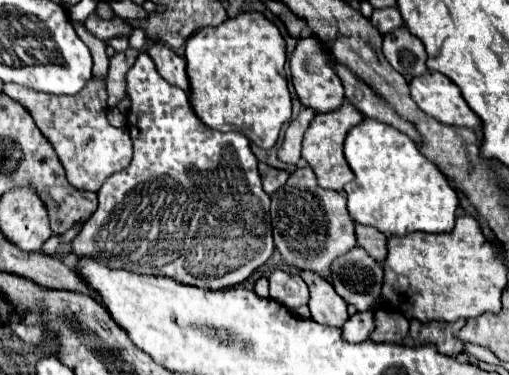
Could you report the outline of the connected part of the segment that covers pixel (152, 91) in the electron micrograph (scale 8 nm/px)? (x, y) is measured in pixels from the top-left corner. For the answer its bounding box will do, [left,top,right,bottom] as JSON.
[72,54,274,290]

